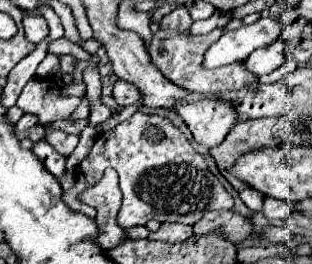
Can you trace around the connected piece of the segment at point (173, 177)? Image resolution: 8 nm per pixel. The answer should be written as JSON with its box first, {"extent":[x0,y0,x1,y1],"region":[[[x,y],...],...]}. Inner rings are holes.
{"extent":[62,112,234,230],"region":[[[134,112],[114,130],[100,134],[92,146],[92,152],[78,166],[76,184],[70,190],[62,192],[64,204],[70,210],[94,218],[95,209],[82,204],[78,200],[78,194],[86,190],[88,184],[96,184],[106,168],[114,168],[120,178],[122,206],[118,210],[116,222],[120,222],[120,228],[124,230],[146,224],[152,218],[158,222],[168,220],[196,224],[210,210],[230,210],[234,206],[232,196],[226,192],[220,180],[208,170],[204,158],[190,146],[186,136],[170,120],[160,116]],[[144,126],[158,128],[164,138],[158,142],[148,140]]]}

